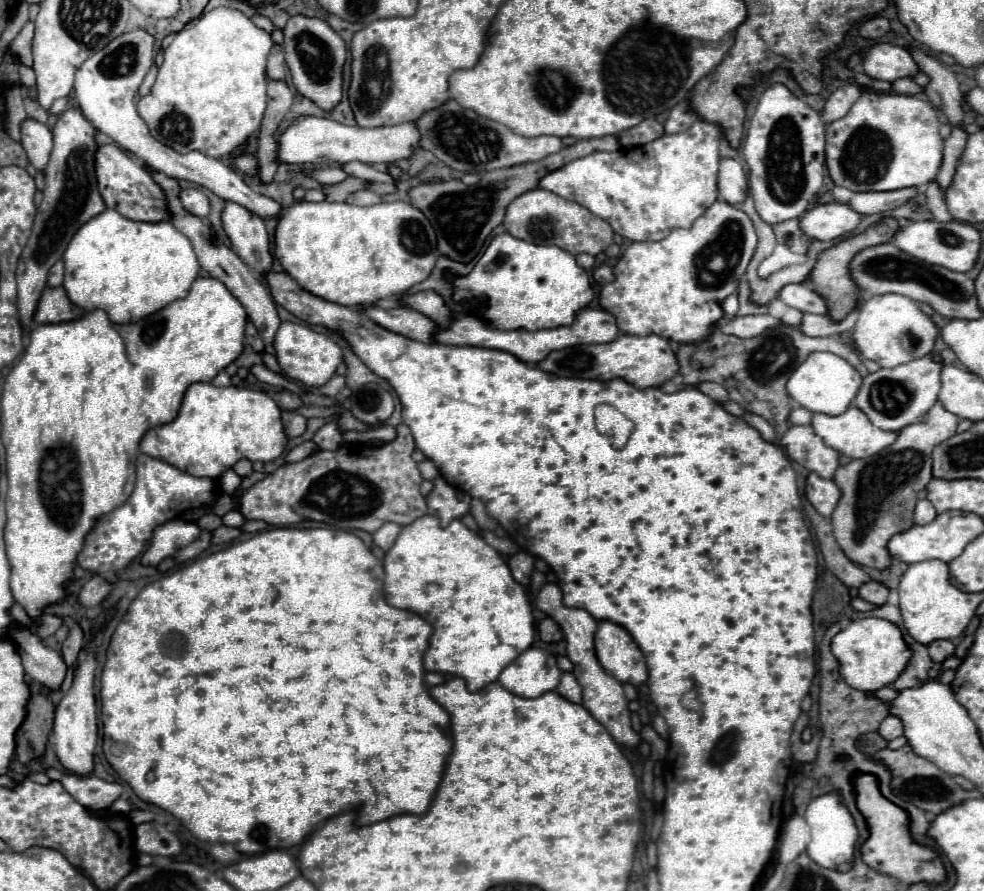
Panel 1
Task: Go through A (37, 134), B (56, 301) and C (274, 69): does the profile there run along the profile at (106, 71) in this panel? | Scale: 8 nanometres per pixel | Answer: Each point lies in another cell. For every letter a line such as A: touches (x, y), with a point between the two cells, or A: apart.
A: apart
B: apart
C: apart

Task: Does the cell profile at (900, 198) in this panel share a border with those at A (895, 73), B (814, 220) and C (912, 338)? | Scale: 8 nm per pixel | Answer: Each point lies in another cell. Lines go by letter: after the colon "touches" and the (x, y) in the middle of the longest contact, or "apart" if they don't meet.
A: apart
B: touches (853, 209)
C: apart

